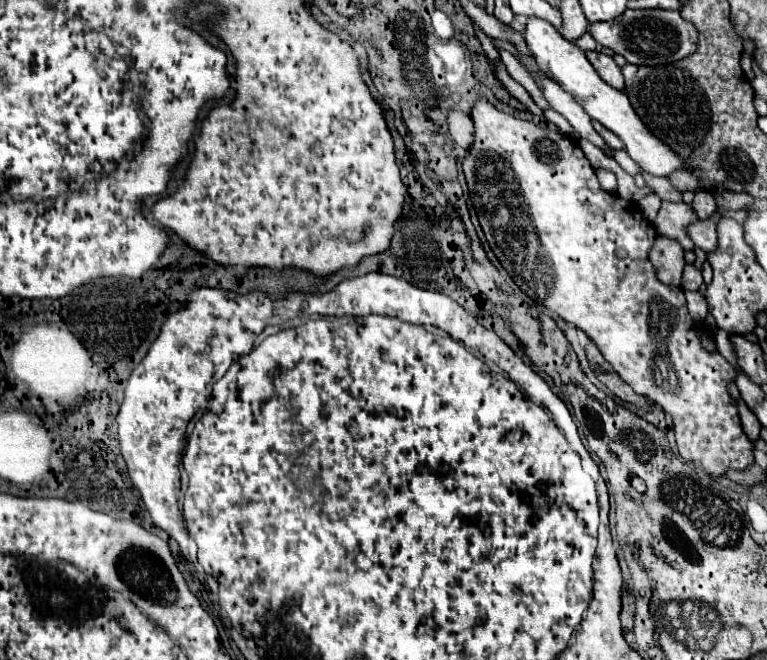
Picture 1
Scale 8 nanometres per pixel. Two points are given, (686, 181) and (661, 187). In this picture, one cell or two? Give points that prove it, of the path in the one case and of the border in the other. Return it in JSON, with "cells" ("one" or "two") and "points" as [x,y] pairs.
{"cells":"two","points":[[668,178],[672,182],[672,185],[675,185],[678,188],[678,191],[681,192]]}

